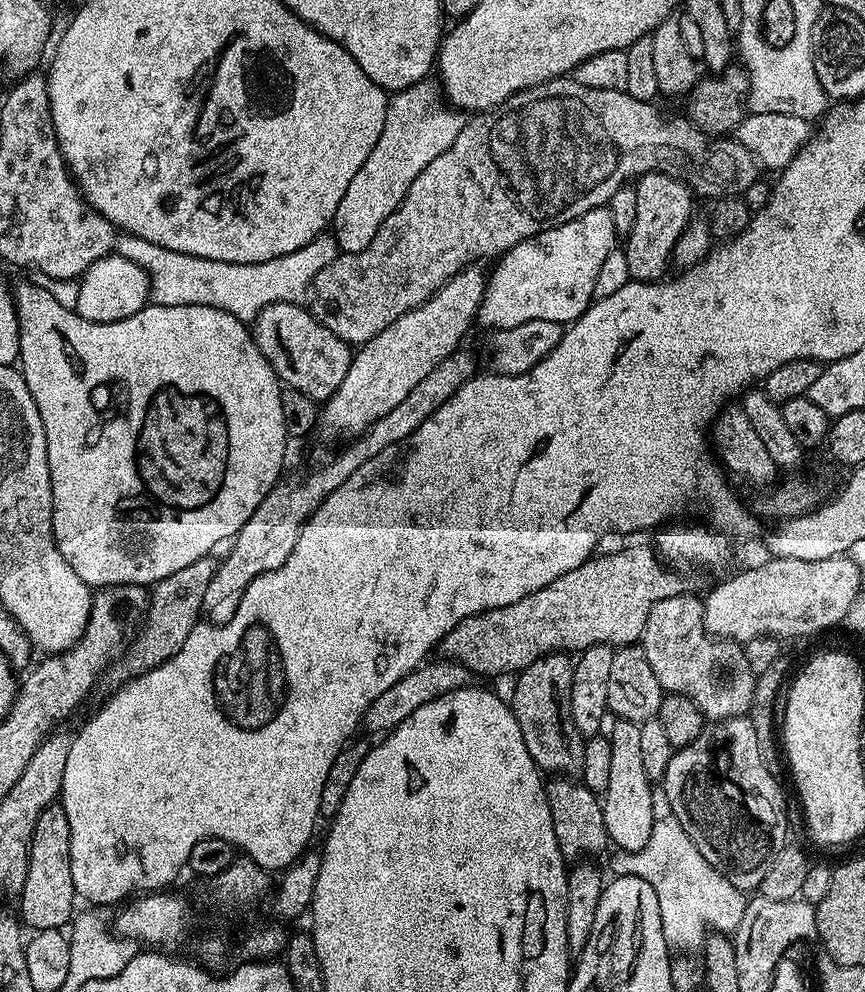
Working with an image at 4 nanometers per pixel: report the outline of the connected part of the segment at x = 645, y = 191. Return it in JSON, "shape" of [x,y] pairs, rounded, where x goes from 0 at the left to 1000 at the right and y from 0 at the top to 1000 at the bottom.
{"shape":[[[749,173],[734,182],[738,200],[736,219],[719,253],[724,256],[724,268],[728,268],[728,279],[735,284],[758,284],[769,277],[772,262],[778,261],[784,240],[801,221],[801,195],[794,185],[764,173]]]}

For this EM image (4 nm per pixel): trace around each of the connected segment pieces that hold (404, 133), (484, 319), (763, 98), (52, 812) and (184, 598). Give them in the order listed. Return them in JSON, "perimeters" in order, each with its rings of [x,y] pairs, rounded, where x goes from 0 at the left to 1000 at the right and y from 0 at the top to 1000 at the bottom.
{"perimeters":[[[[487,83],[450,100],[442,136],[437,138],[432,151],[428,151],[428,159],[423,159],[414,175],[409,175],[400,196],[395,196],[395,204],[391,204],[391,212],[382,227],[393,254],[423,252],[437,228],[442,228],[442,224],[446,224],[469,200],[474,183],[479,183],[479,179],[483,179],[483,175],[488,175],[511,151],[520,151],[525,139],[529,139],[536,130],[539,121],[531,112],[518,107],[503,109],[505,90],[501,89],[495,83]]],[[[702,209],[683,210],[677,216],[673,216],[662,222],[657,222],[650,228],[640,228],[636,232],[627,232],[627,236],[617,236],[613,240],[599,244],[599,248],[594,248],[588,254],[583,255],[582,258],[572,263],[573,271],[570,274],[565,273],[563,275],[562,285],[560,287],[560,299],[555,305],[554,330],[564,331],[563,333],[577,333],[579,331],[603,329],[603,325],[617,325],[618,323],[645,325],[653,329],[662,326],[677,314],[680,307],[684,305],[687,301],[687,284],[691,284],[691,272],[695,270],[697,262],[701,261],[701,256],[709,254],[713,246],[714,239],[710,232],[709,221]]],[[[917,42],[904,46],[906,52],[892,52],[892,56],[902,56],[902,65],[892,65],[888,73],[866,73],[862,109],[866,114],[884,113],[886,115],[918,115],[918,119],[927,119],[935,123],[951,118],[960,102],[953,96],[946,83],[943,73],[934,73],[941,65],[934,65],[934,46]]],[[[73,809],[53,813],[53,817],[49,817],[49,821],[44,823],[32,858],[30,889],[23,898],[21,910],[22,926],[42,940],[73,936],[89,918],[86,881],[81,881],[81,825],[76,825]]],[[[242,558],[229,563],[229,567],[220,567],[220,571],[206,575],[206,579],[197,579],[197,583],[187,583],[175,590],[169,628],[156,638],[138,666],[140,686],[147,688],[172,677],[210,655],[210,647],[220,643],[220,635],[232,628],[237,596],[247,583],[251,570],[251,561]]]]}

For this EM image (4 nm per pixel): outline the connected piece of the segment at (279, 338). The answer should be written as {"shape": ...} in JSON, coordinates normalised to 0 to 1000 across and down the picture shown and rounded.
{"shape":[[[317,304],[298,317],[290,328],[291,340],[296,343],[298,353],[308,361],[310,368],[317,372],[325,388],[354,397],[354,401],[373,405],[388,396],[405,373],[408,352],[391,337],[377,333],[368,321],[361,319],[355,309],[335,304]]]}

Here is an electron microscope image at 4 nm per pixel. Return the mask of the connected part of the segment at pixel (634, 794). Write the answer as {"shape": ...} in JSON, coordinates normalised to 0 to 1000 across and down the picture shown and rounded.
{"shape":[[[713,725],[711,729],[708,738],[705,737],[705,788],[696,799],[699,835],[704,848],[709,852],[712,850],[717,859],[736,859],[742,857],[742,853],[747,853],[754,830],[761,825],[761,818],[754,811],[756,790],[742,773],[740,730],[718,725]]]}

